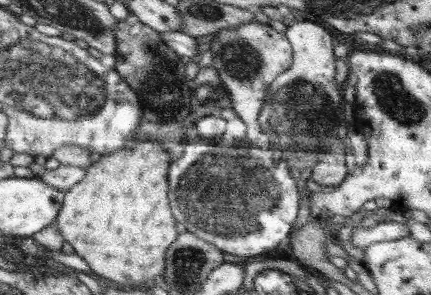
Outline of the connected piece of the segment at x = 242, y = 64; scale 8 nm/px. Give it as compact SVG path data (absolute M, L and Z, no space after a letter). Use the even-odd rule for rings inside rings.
M257 20L236 28L218 30L214 35L215 39L210 42L214 55L211 66L218 71L218 77L231 94L232 108L248 126L246 136L250 141L256 141L263 132L259 115L267 99L267 91L272 82L275 82L280 74L287 72L291 68L290 64L294 64L290 42L286 40L284 33L276 32L269 24Z

